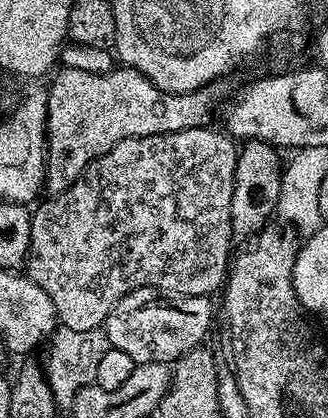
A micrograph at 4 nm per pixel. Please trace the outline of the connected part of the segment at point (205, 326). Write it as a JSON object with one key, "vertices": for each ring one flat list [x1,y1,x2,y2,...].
{"vertices":[[138,290,125,296,111,310,103,325,109,347,123,350,138,364,169,364,174,358,198,347,209,332,213,308,209,296,181,296,162,304,145,304,146,293]]}

